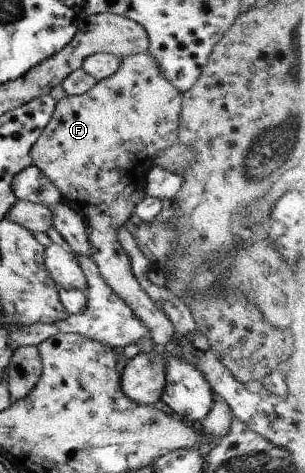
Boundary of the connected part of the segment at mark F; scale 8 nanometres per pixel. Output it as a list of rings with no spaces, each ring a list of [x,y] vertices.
[[[147,52],[127,56],[120,60],[119,68],[111,76],[97,81],[88,92],[66,95],[57,101],[49,122],[29,152],[31,165],[55,186],[63,204],[81,217],[92,250],[91,259],[105,284],[108,284],[115,296],[121,297],[129,305],[133,314],[149,329],[152,341],[157,346],[163,346],[173,337],[174,326],[138,285],[130,269],[129,259],[119,246],[115,234],[119,226],[125,226],[133,208],[140,202],[139,195],[144,189],[146,172],[153,167],[154,156],[178,143],[181,100],[182,92],[165,80],[161,68],[157,68]]]

